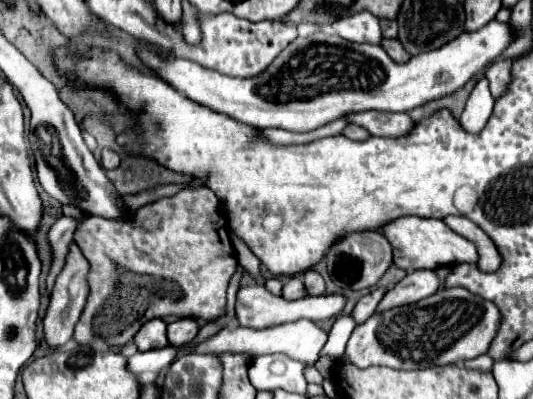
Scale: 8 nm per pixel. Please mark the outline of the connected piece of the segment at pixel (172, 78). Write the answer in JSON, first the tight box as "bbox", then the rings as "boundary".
{"bbox":[136,19,512,131],"boundary":[[[492,19],[474,33],[462,33],[440,49],[420,53],[408,63],[392,61],[380,45],[352,43],[322,31],[294,39],[256,77],[228,77],[202,67],[190,59],[162,55],[146,45],[136,47],[138,59],[160,79],[184,93],[188,99],[234,117],[240,123],[260,129],[278,127],[286,131],[312,131],[330,121],[360,111],[402,111],[408,113],[426,101],[456,93],[490,59],[512,43],[512,27]]]}

